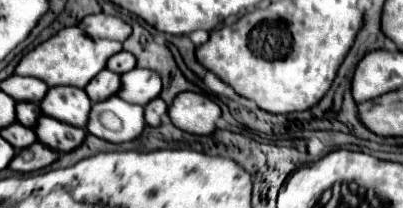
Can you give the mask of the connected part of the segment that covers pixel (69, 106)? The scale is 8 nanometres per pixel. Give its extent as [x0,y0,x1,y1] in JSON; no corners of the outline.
[39,86,91,128]

